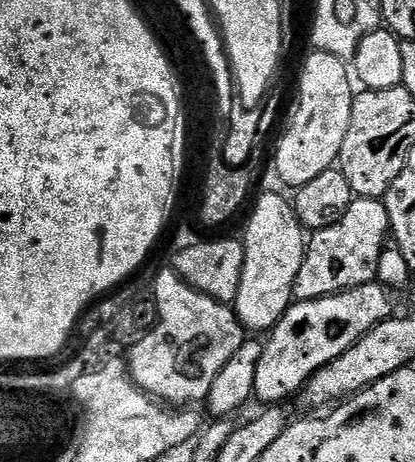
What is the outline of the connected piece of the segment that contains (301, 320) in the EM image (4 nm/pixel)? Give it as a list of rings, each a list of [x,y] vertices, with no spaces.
[[[373,283],[346,289],[342,293],[330,293],[327,297],[319,297],[313,301],[296,301],[289,305],[283,319],[267,334],[268,342],[266,340],[263,342],[258,367],[254,371],[255,400],[265,401],[263,403],[265,406],[272,407],[282,403],[280,401],[291,393],[299,394],[313,373],[317,373],[319,369],[338,359],[338,355],[342,355],[350,346],[358,343],[358,339],[365,337],[375,325],[381,325],[383,321],[393,316],[391,296],[393,297],[393,294],[385,286]]]

